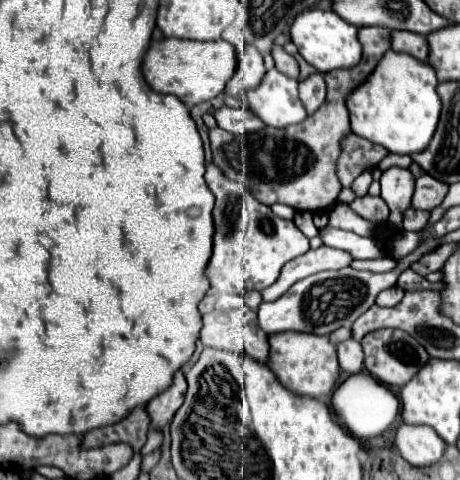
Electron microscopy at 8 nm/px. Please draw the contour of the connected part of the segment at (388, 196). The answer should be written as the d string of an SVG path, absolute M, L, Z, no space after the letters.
M392 167L382 173L380 185L382 185L382 199L390 207L390 217L388 223L394 225L396 229L402 229L402 213L410 205L412 193L414 193L414 175L410 169L402 167Z

